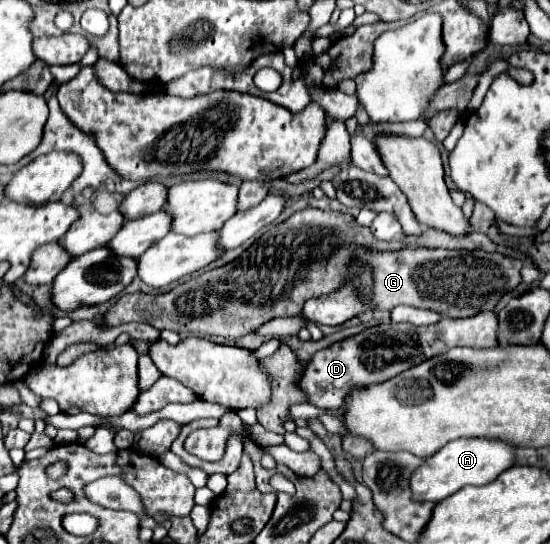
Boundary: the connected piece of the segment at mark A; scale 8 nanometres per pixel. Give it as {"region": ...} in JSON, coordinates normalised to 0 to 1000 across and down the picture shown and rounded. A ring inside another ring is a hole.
{"region":[[[885,805],[824,809],[787,838],[773,842],[758,864],[751,864],[747,890],[744,890],[747,915],[758,923],[802,923],[805,915],[827,908],[849,890],[860,893],[889,890],[915,864],[922,864],[929,849],[933,849],[933,827],[925,816],[911,809],[885,809]]]}

